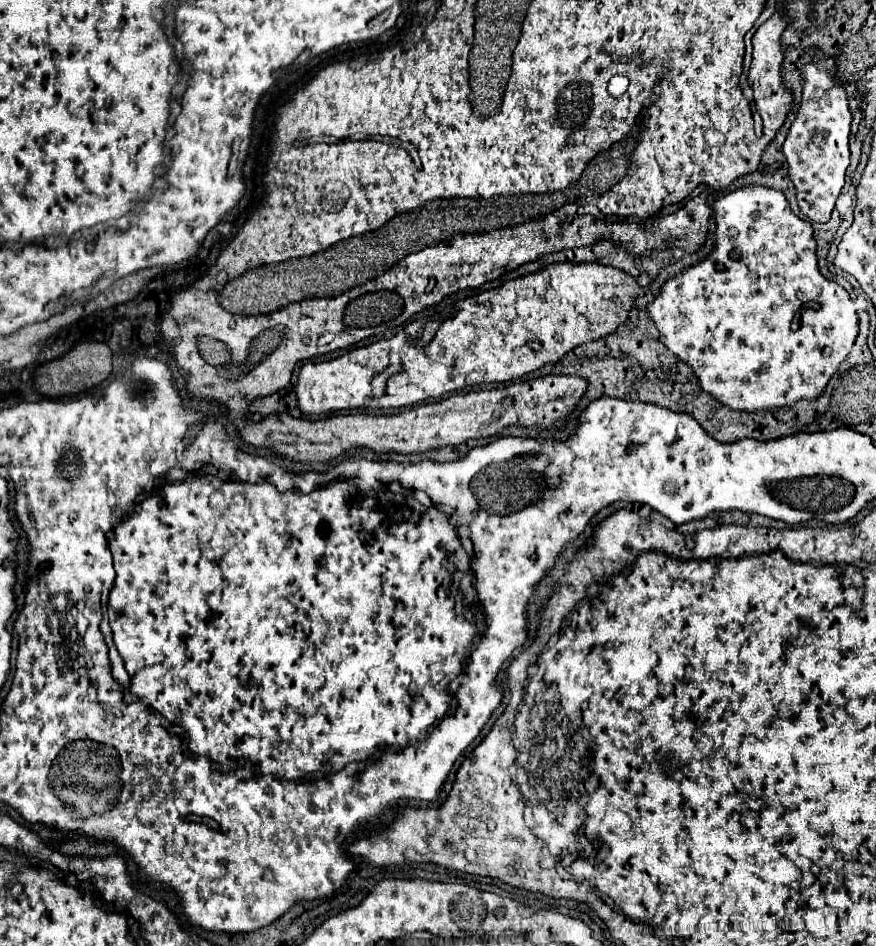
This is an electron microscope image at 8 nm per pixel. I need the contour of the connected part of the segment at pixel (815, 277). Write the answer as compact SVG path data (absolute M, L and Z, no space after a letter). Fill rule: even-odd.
M746 185L742 189L730 191L722 197L718 197L714 201L712 207L712 217L716 221L716 233L714 233L714 251L702 259L696 265L690 265L688 269L684 269L682 273L674 275L672 279L668 279L662 287L658 297L648 305L648 315L652 319L652 323L656 325L662 343L678 357L682 359L686 365L692 367L702 391L714 395L714 399L718 399L722 405L732 407L734 411L746 411L746 413L756 413L760 409L782 409L782 407L790 407L802 399L814 401L816 397L822 395L826 383L830 381L830 377L838 371L838 367L846 361L850 347L854 345L854 339L858 335L858 317L856 317L856 307L852 303L852 299L848 292L820 275L818 271L818 261L816 261L816 241L812 237L812 225L800 217L796 217L784 197L784 193L780 189L772 189L772 187L764 187L764 185ZM804 303L820 303L818 309L808 309L808 313L802 315L802 323L796 331L790 329L792 317L794 313L804 305Z

